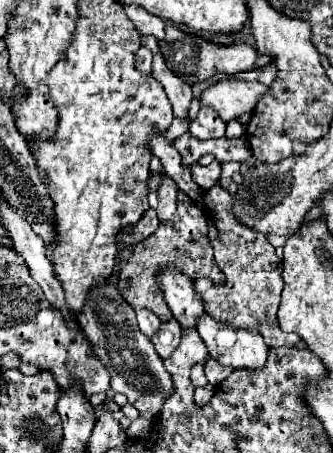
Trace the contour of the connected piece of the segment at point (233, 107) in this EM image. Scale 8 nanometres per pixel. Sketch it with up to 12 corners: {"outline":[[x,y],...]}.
{"outline":[[222,79],[202,93],[224,121],[252,113],[268,85]]}

